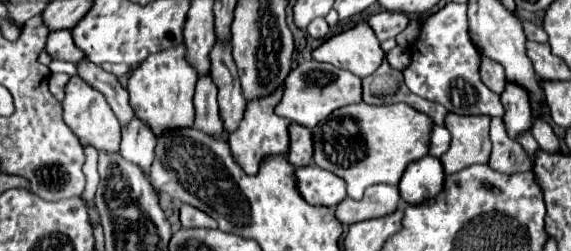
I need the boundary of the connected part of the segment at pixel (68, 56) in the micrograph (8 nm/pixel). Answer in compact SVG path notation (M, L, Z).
M63 29L63 31L55 31L55 33L49 33L49 39L47 39L47 45L45 45L45 51L49 53L51 59L59 59L59 61L71 61L71 63L77 63L79 59L83 59L83 51L75 47L73 39L71 39L71 31L69 29Z

